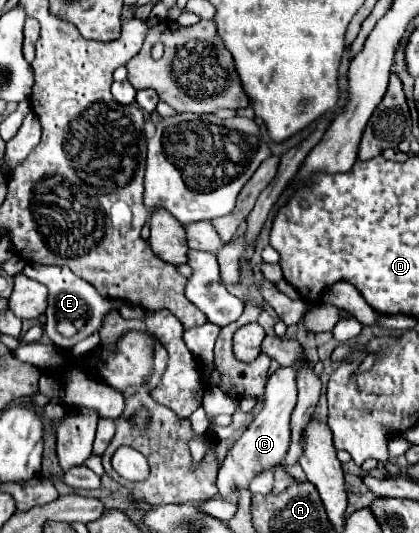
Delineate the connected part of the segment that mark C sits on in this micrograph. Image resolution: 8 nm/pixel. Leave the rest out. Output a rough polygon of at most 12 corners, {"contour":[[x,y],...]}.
{"contour":[[277,368],[263,410],[217,474],[221,494],[285,458],[297,368]]}

